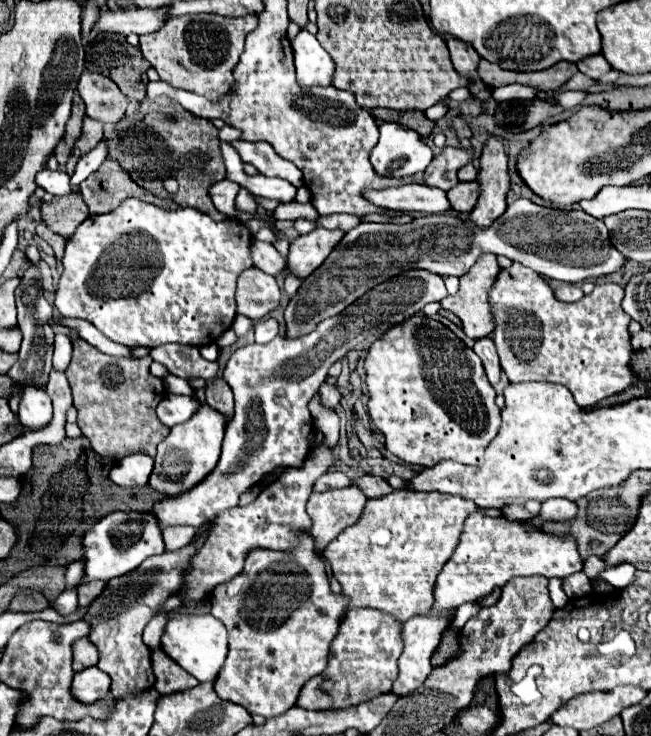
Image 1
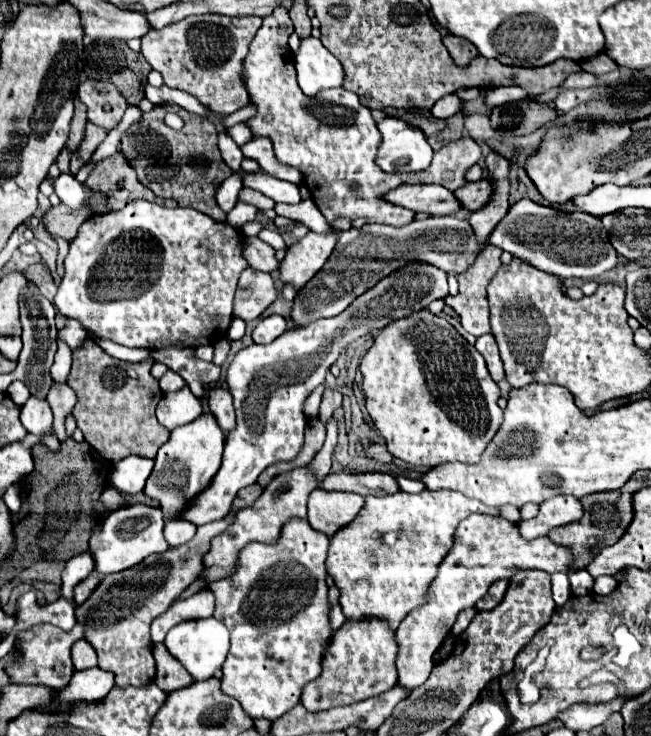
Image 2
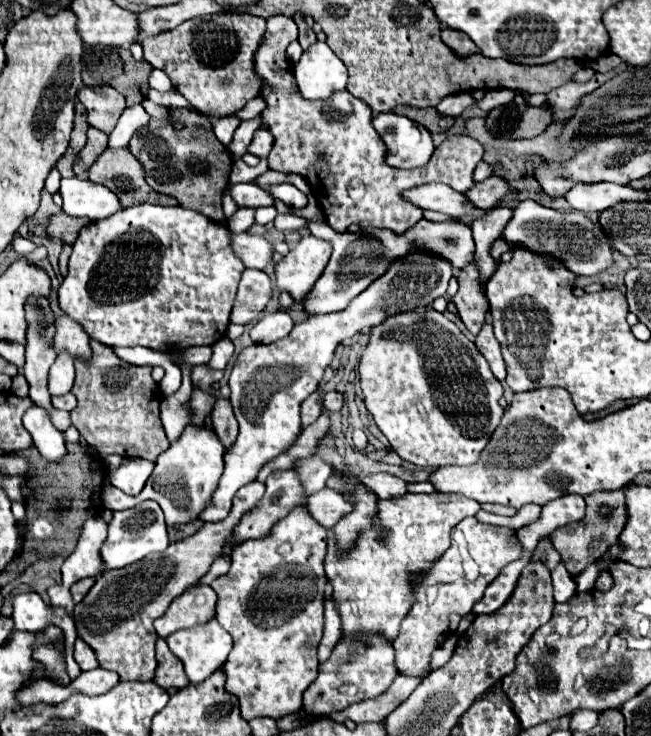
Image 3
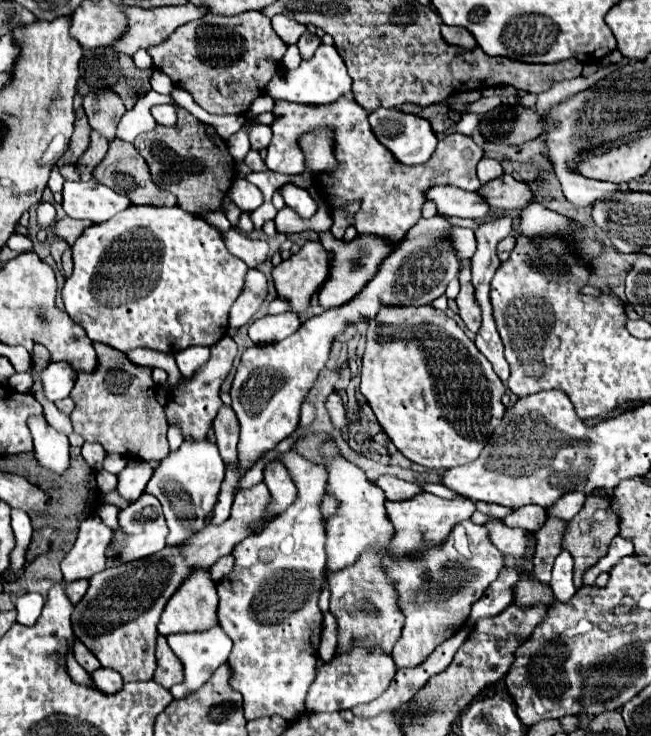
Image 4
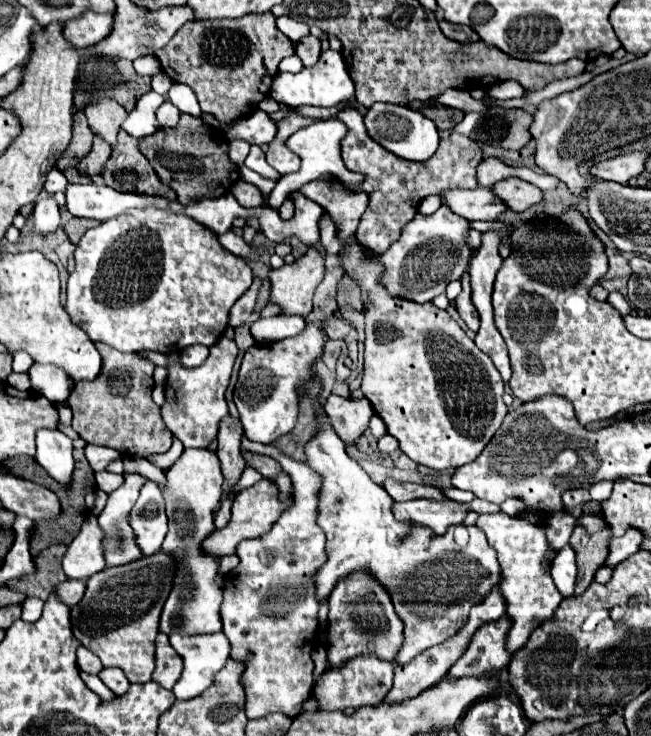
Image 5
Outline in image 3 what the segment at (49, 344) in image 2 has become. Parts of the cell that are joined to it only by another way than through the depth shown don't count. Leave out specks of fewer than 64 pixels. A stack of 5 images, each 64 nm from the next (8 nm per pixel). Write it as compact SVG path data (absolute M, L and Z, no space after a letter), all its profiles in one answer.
M28 298L28 304L24 306L26 312L26 320L28 320L28 332L26 332L26 354L24 354L24 370L22 376L26 378L28 386L30 386L30 398L32 402L36 402L38 406L44 406L50 412L52 424L58 430L66 430L70 426L70 414L64 410L56 410L50 404L50 392L48 392L48 368L52 366L52 362L56 360L56 350L52 348L52 340L54 340L54 314L50 310L50 302L48 298Z

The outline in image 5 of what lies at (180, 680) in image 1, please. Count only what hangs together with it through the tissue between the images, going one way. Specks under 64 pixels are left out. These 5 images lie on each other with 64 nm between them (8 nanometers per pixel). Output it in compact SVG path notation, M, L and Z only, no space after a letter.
M158 634L158 638L156 638L156 670L154 670L152 680L170 690L172 684L176 684L176 680L180 678L180 672L182 672L180 656L168 644L168 636Z

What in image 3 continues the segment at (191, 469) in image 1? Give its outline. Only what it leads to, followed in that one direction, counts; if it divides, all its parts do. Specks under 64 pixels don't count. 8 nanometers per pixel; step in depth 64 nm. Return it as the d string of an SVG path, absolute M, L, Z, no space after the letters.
M204 424L204 428L186 426L180 438L172 442L170 448L158 456L156 468L138 496L126 495L120 489L103 489L102 506L112 511L121 511L142 503L142 500L156 500L166 516L166 524L170 526L178 522L198 520L198 512L202 512L202 508L208 504L222 476L224 470L222 456L224 456L224 446L220 444L218 436L208 424Z

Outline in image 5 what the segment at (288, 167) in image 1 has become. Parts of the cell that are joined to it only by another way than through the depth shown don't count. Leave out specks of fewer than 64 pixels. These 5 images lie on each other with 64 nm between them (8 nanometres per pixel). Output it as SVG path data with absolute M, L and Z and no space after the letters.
M262 110L250 112L248 116L242 116L242 118L234 124L234 128L226 132L226 138L228 138L228 140L244 138L246 142L256 144L256 146L268 144L274 136L276 136L276 124L274 124L274 122L268 118L268 114L262 112Z

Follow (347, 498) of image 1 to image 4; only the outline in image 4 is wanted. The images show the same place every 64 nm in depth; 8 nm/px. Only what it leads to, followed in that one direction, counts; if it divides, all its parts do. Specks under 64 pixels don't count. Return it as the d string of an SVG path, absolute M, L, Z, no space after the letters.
M326 492L326 494L322 496L322 502L320 502L322 518L324 518L324 520L328 520L330 516L334 516L334 514L336 514L336 510L338 510L338 506L340 506L340 504L338 504L338 500Z

